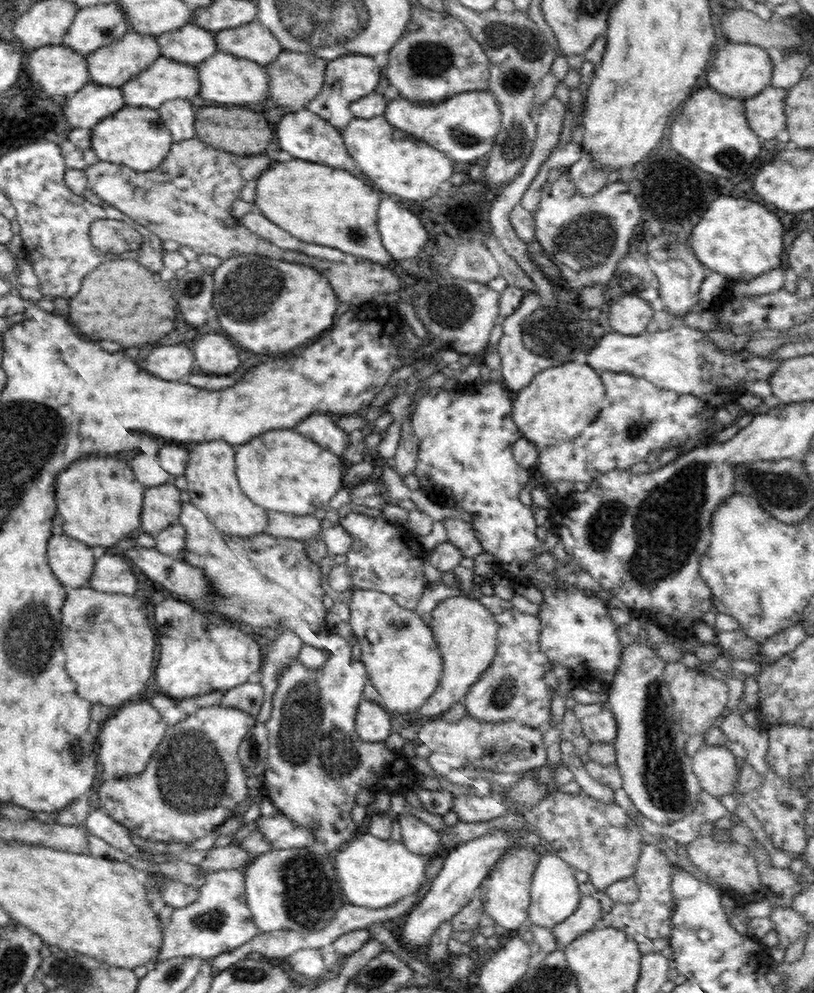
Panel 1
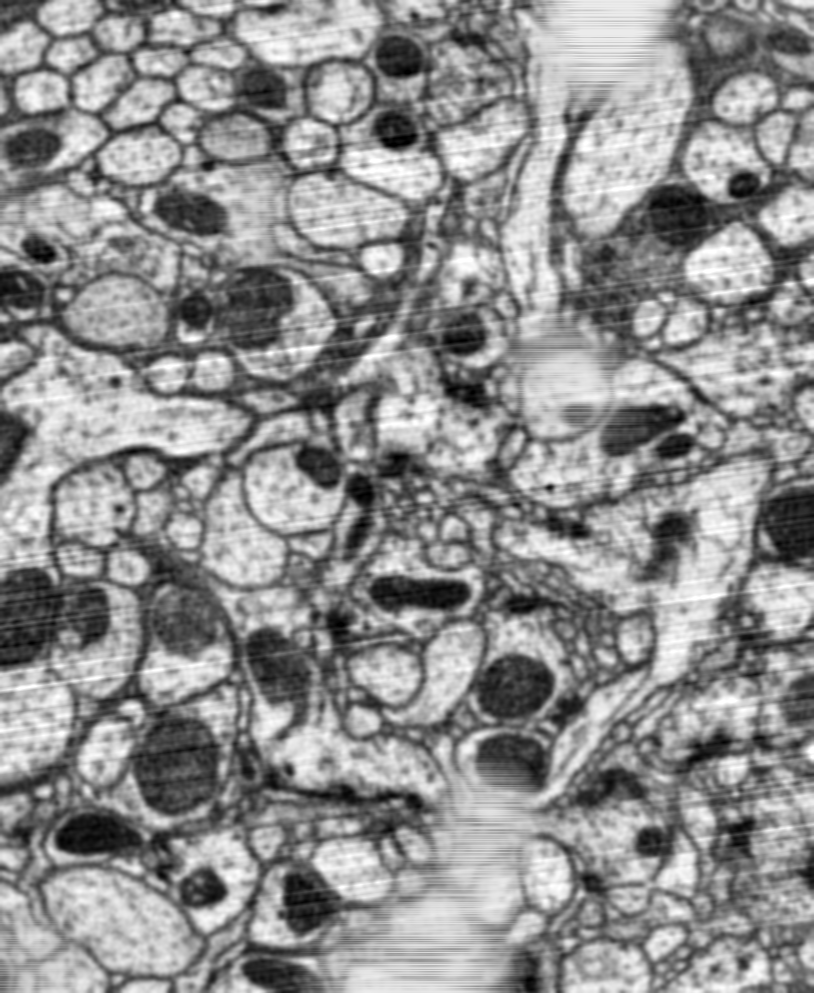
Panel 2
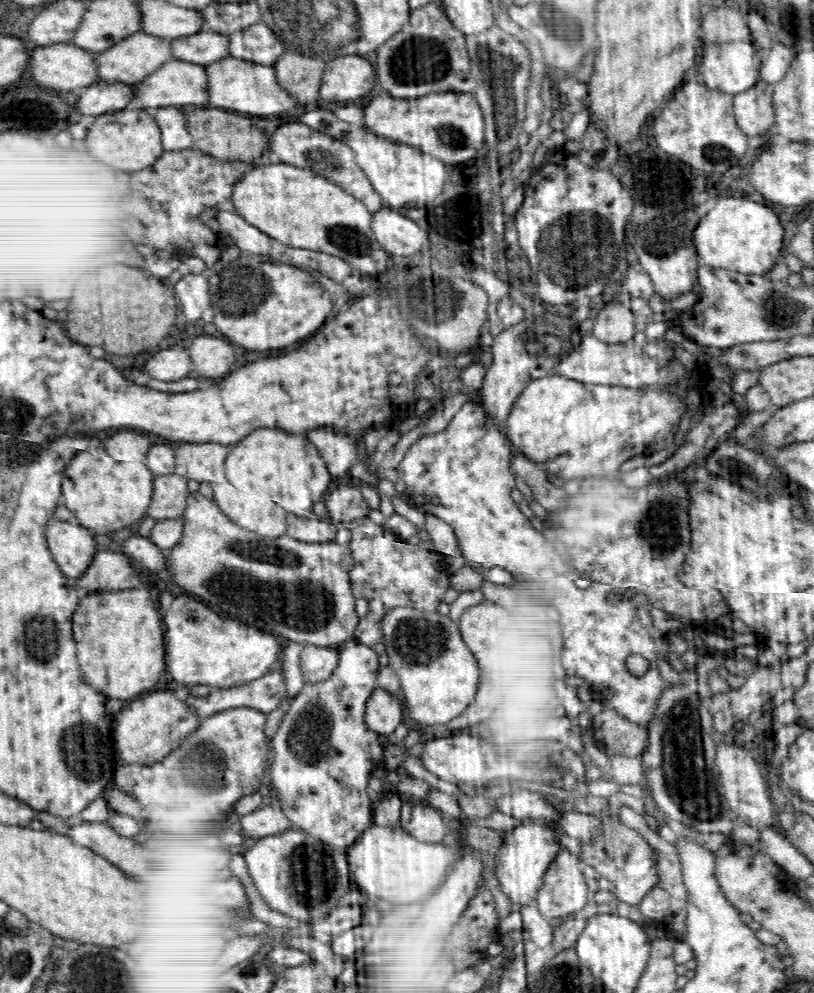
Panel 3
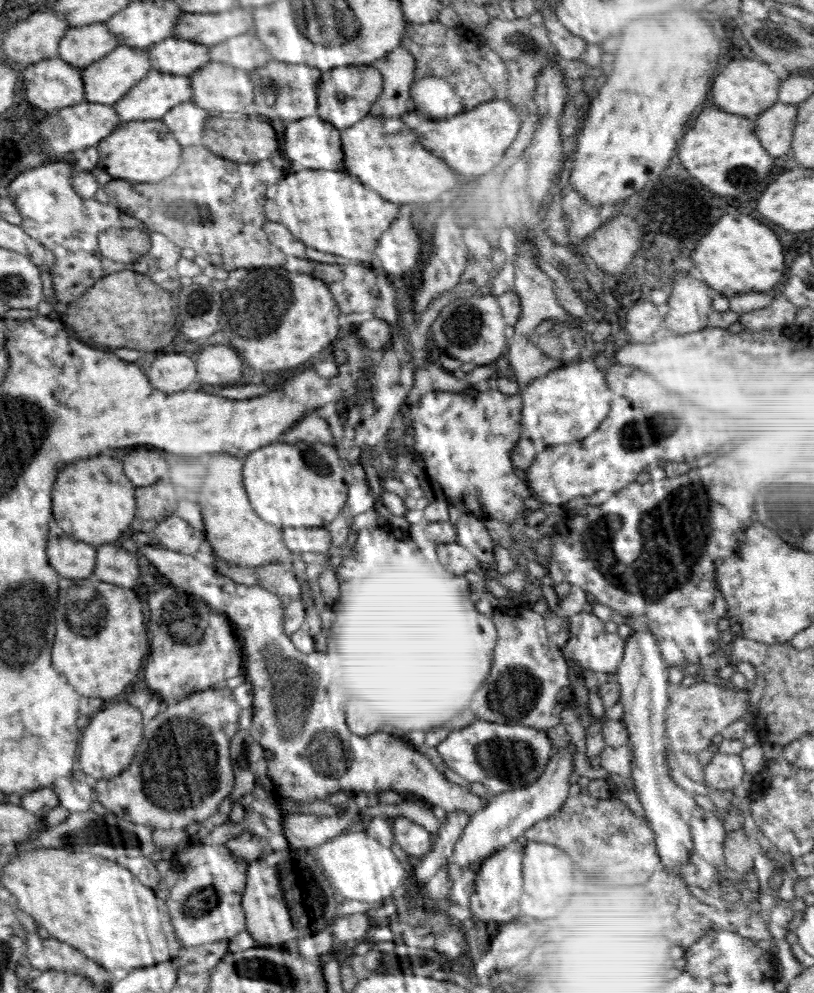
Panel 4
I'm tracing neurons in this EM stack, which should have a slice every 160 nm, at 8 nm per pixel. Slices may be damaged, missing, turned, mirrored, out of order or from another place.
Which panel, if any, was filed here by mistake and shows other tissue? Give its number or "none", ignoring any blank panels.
none

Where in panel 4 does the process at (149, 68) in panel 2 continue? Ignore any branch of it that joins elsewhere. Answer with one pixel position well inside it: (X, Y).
(177, 57)

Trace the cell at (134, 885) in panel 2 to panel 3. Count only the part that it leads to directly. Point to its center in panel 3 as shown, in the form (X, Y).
(75, 893)

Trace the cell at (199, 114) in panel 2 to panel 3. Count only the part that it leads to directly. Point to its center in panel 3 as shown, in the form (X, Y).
(174, 137)

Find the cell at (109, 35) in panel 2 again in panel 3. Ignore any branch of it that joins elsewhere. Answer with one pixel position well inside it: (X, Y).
(158, 17)

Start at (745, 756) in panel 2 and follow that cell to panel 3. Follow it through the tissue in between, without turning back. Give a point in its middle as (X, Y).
(744, 788)

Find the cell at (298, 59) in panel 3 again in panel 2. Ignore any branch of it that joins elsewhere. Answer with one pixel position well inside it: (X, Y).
(276, 95)

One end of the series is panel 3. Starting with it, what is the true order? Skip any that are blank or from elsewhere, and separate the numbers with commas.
3, 1, 4, 2

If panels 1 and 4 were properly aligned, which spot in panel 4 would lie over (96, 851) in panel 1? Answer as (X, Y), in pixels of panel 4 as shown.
(88, 843)

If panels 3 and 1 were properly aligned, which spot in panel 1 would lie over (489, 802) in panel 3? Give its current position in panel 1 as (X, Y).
(479, 807)

